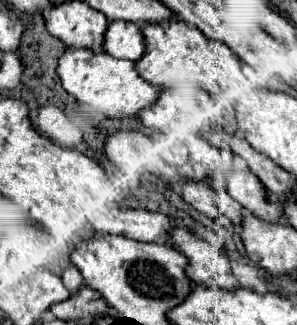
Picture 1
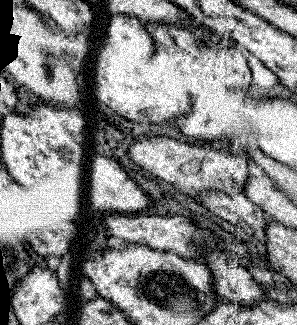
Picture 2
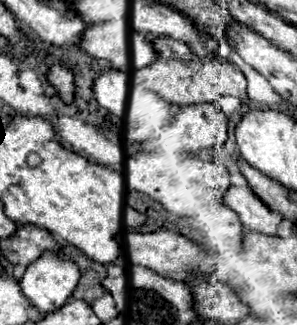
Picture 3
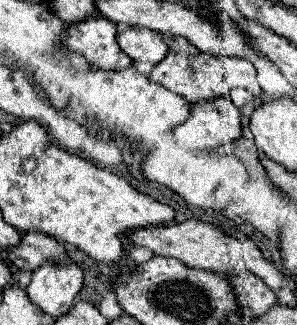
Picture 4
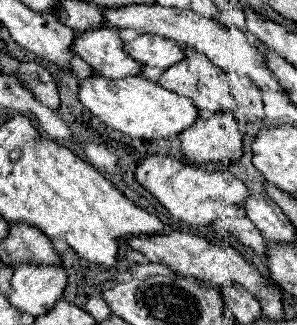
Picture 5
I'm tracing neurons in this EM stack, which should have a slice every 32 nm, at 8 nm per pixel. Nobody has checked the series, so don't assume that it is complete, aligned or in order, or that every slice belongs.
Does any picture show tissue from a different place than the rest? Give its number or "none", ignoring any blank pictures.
none

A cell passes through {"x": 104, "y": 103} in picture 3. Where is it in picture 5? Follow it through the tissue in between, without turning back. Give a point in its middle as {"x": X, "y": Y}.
{"x": 130, "y": 104}

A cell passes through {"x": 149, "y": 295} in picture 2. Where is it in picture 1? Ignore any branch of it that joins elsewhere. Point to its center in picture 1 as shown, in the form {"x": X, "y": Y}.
{"x": 143, "y": 280}

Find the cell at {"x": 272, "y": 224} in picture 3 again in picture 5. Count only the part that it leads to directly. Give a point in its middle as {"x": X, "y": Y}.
{"x": 274, "y": 225}

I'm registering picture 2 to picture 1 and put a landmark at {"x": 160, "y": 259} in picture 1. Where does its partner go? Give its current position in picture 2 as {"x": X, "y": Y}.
{"x": 179, "y": 268}

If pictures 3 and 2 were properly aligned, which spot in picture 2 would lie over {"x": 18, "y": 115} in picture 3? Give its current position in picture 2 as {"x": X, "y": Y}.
{"x": 46, "y": 107}

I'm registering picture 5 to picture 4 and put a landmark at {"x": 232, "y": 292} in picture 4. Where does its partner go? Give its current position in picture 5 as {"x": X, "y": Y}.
{"x": 217, "y": 297}

